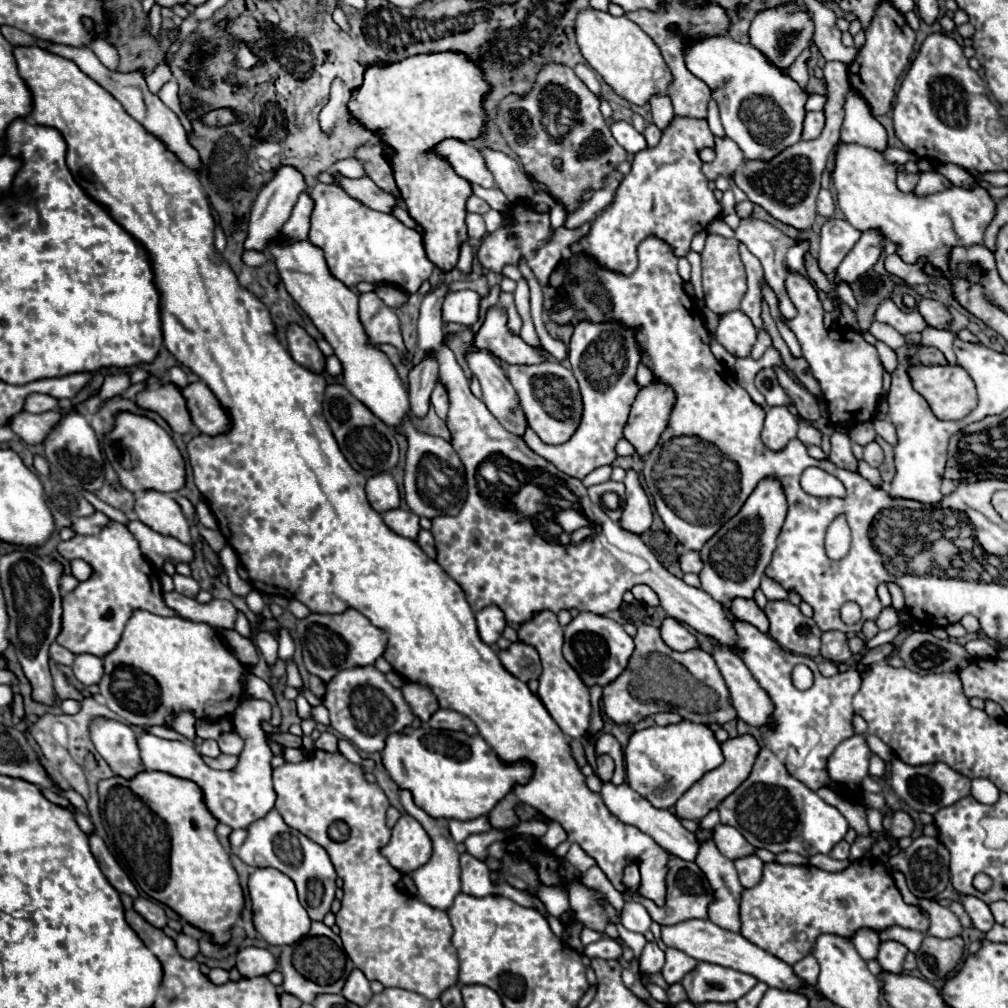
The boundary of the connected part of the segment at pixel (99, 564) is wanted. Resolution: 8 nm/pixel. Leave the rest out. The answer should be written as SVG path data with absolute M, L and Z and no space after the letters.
M108 522L108 528L102 528L94 536L74 536L72 540L60 542L58 552L62 558L82 558L96 570L90 580L80 582L76 590L62 598L62 632L56 642L72 654L104 656L114 650L126 620L134 610L148 610L158 616L174 616L174 612L166 608L162 600L158 570L152 568L152 564L148 564L148 560L142 556L138 542L124 524Z

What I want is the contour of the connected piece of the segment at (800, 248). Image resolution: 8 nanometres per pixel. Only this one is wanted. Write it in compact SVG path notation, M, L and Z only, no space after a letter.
M794 240L792 248L788 248L788 254L786 254L786 266L788 270L792 272L804 272L804 258L810 250L810 240Z

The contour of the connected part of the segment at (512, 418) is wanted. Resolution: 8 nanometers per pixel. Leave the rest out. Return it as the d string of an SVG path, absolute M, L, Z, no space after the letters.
M476 348L466 350L466 364L472 370L472 374L480 380L482 400L488 406L488 410L508 432L522 436L526 430L526 418L520 410L518 394L506 378L504 370L492 360L488 352Z

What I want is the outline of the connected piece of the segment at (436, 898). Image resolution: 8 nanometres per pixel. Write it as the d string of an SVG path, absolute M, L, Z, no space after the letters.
M400 788L398 790L398 796L400 796L400 802L402 802L404 810L410 816L414 816L424 826L424 830L428 832L428 836L432 840L432 848L434 848L432 850L432 858L424 866L420 866L414 872L410 872L408 876L412 878L412 882L414 882L414 886L418 890L418 898L424 904L428 904L432 908L438 908L438 910L446 910L446 908L452 906L454 896L460 892L460 864L458 864L458 856L460 854L456 850L456 842L452 840L452 836L448 832L448 820L446 818L432 818L432 816L428 816L420 806L414 804L412 794L408 790L402 790Z

